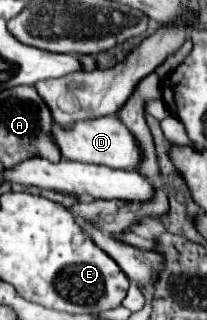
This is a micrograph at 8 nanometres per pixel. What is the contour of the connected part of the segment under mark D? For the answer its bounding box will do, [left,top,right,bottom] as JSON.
[54,115,142,169]

